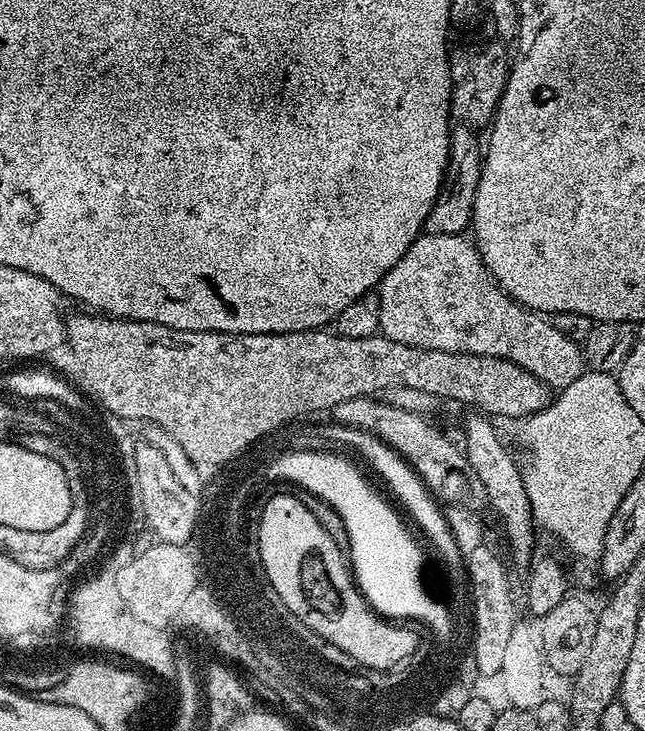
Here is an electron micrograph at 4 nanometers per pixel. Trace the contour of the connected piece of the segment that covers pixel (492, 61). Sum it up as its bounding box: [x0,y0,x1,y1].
[448,39,510,130]

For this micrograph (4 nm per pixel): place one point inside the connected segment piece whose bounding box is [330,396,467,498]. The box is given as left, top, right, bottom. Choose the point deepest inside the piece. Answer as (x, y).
(429, 453)

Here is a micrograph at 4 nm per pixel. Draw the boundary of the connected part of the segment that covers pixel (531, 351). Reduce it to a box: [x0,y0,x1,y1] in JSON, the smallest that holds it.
[378,234,586,390]

